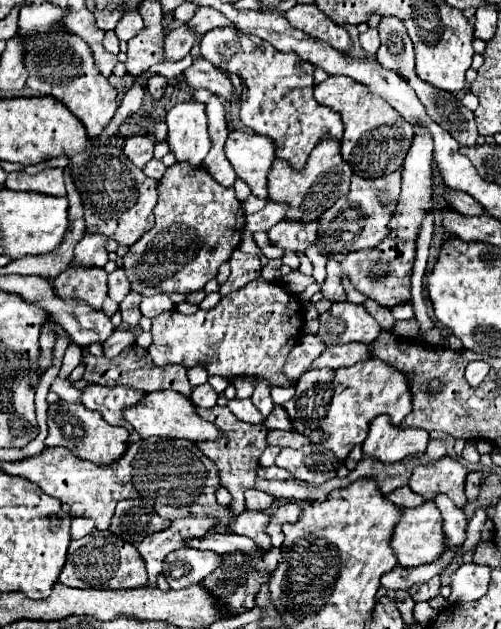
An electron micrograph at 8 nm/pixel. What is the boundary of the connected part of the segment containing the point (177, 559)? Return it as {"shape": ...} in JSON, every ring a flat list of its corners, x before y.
{"shape":[[182,548,166,556,166,566,162,574,168,580,170,588,178,590,178,588,186,588,190,584,204,580,208,574,212,574,222,564,222,560,224,558,216,552]]}

